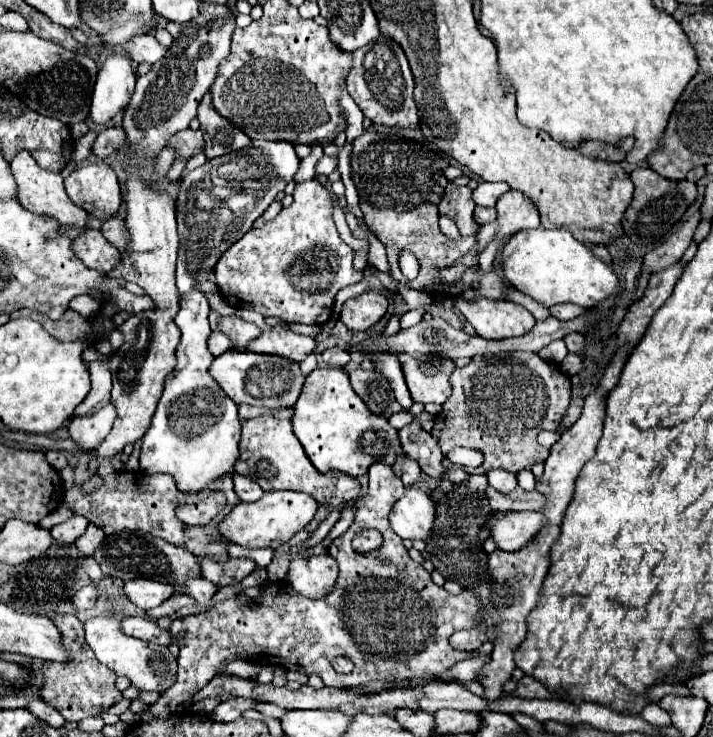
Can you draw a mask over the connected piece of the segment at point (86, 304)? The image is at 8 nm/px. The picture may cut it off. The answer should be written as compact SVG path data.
M80 295L72 299L70 308L76 310L85 318L90 318L100 310L101 305L95 299L92 299L90 295Z

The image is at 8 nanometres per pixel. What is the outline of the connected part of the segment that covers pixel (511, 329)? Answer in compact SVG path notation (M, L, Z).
M458 297L454 306L476 329L476 333L486 339L506 339L524 335L536 325L532 313L512 301L490 301L480 298L476 303L468 303L462 297Z

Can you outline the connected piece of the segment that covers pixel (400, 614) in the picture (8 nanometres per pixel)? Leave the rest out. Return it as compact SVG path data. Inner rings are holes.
M372 463L368 477L370 489L354 505L354 523L328 547L328 553L338 561L340 569L334 589L320 599L308 599L286 581L266 583L252 605L242 605L238 595L234 595L216 603L206 613L172 623L174 629L170 631L184 639L178 655L176 683L164 691L148 713L138 713L138 721L176 713L176 705L198 693L216 675L216 669L232 659L248 659L256 665L276 665L308 676L318 675L328 687L350 687L374 679L402 681L438 677L456 661L492 651L492 641L486 641L482 649L470 653L450 647L448 639L454 631L482 627L482 603L470 589L462 589L460 595L450 595L410 555L406 559L406 547L388 523L392 505L400 499L404 485L394 469L384 463ZM362 529L376 529L384 537L382 547L370 553L356 553L352 539ZM384 557L392 563L384 565ZM340 655L352 659L352 673L344 675L334 671L332 661Z

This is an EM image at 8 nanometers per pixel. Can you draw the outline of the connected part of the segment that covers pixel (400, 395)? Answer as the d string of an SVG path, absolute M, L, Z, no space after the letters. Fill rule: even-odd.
M382 353L382 355L374 361L374 371L382 373L382 375L388 379L388 383L390 383L394 395L396 395L396 401L398 401L404 409L410 409L414 401L412 401L412 397L410 397L410 393L408 393L408 387L406 387L406 383L404 383L404 375L402 375L402 369L400 369L398 357L396 357L396 355L390 355L390 353Z

